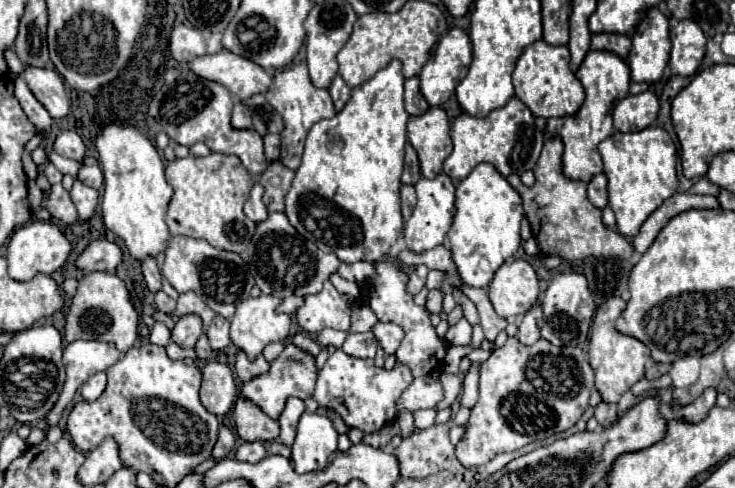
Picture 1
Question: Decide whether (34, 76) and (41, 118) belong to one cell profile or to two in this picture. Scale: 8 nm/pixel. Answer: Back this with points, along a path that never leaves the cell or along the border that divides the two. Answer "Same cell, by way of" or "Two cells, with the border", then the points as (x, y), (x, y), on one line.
Two cells, with the border (21, 75), (28, 84), (30, 91), (34, 94), (34, 97), (44, 105), (55, 122)

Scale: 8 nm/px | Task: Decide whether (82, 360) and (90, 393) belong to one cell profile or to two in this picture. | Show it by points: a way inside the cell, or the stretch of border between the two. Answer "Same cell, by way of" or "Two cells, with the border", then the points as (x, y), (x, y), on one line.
Two cells, with the border (78, 395), (79, 388), (86, 381), (88, 381), (90, 377), (93, 377), (94, 375), (96, 375), (96, 373), (99, 372), (106, 372)

